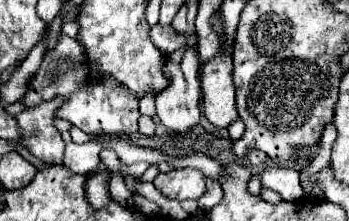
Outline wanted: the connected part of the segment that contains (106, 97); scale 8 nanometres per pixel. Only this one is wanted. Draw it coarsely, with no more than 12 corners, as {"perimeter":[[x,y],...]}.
{"perimeter":[[62,35],[22,103],[68,97],[58,117],[88,135],[138,131],[138,97],[88,85],[84,49]]}

